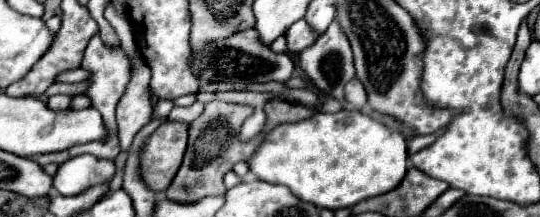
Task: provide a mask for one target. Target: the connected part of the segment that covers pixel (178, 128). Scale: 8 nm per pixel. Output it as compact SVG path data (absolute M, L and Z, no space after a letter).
M165 121L145 143L141 175L153 191L165 191L177 175L189 139L189 123Z

